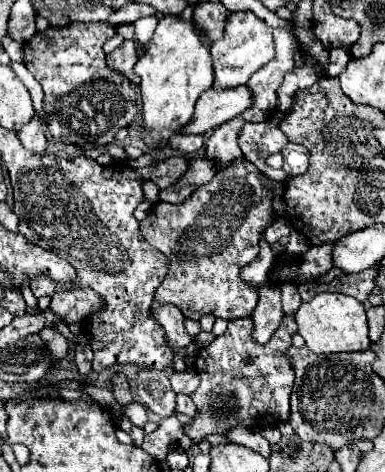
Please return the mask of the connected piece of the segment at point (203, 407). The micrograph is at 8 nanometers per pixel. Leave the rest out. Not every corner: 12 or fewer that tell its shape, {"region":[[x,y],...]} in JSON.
{"region":[[284,315],[266,347],[252,317],[198,351],[200,441],[248,421],[286,423],[296,331]]}

